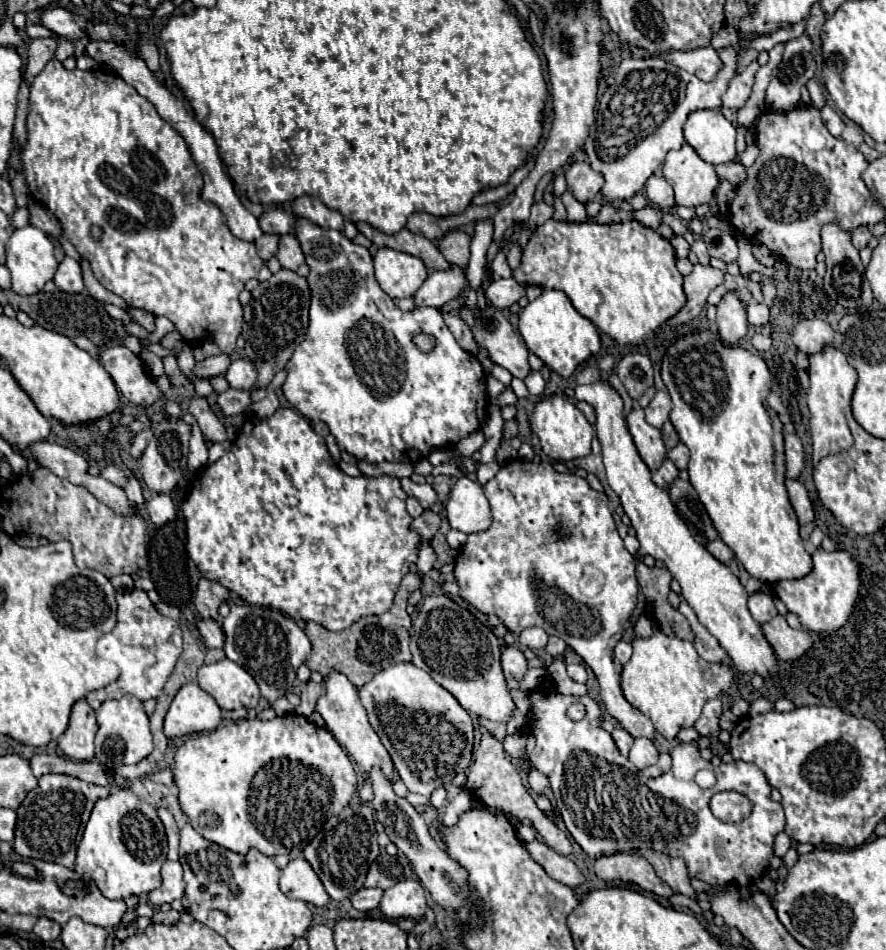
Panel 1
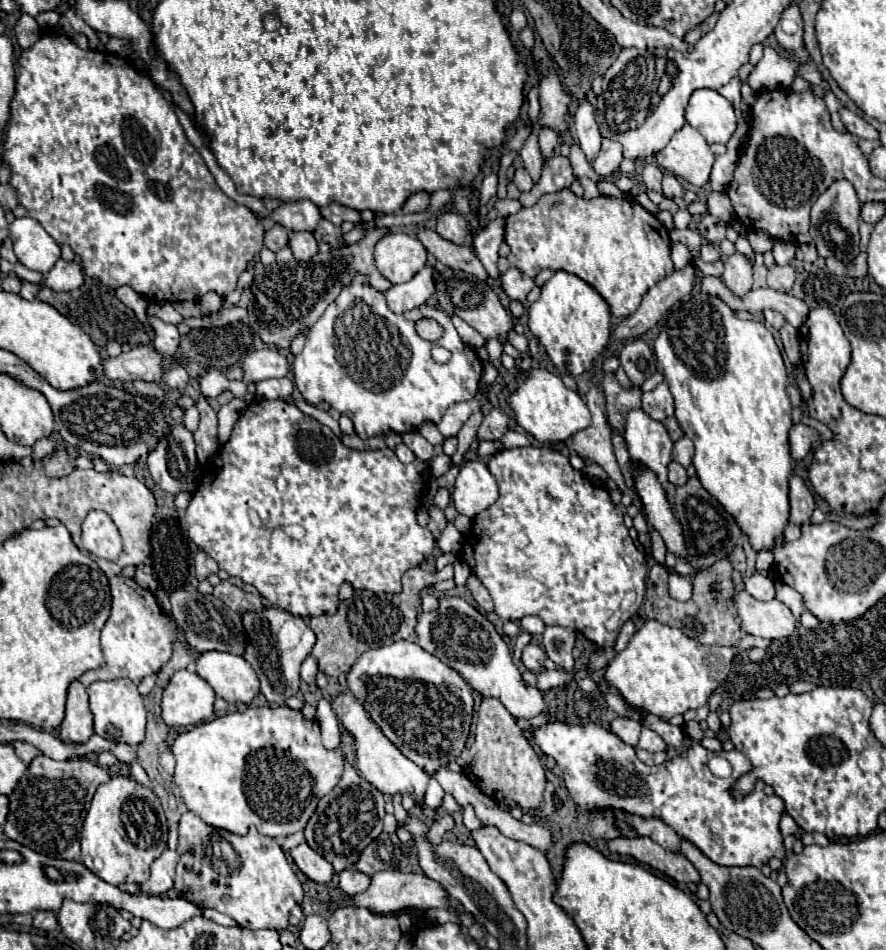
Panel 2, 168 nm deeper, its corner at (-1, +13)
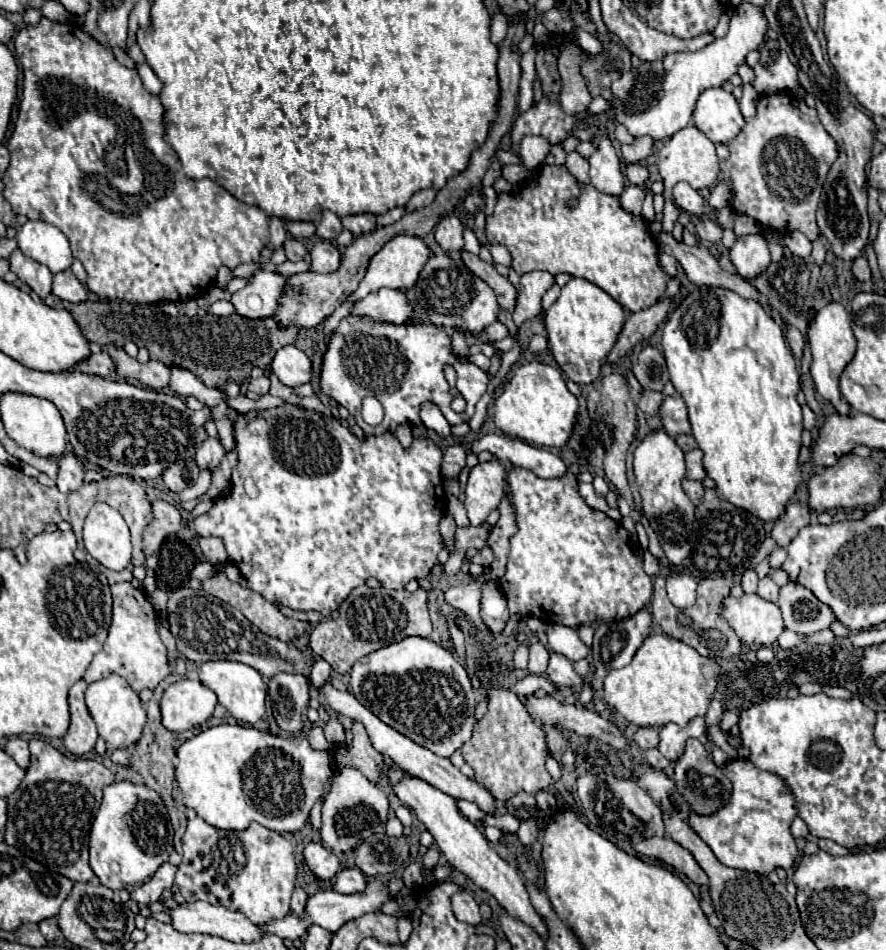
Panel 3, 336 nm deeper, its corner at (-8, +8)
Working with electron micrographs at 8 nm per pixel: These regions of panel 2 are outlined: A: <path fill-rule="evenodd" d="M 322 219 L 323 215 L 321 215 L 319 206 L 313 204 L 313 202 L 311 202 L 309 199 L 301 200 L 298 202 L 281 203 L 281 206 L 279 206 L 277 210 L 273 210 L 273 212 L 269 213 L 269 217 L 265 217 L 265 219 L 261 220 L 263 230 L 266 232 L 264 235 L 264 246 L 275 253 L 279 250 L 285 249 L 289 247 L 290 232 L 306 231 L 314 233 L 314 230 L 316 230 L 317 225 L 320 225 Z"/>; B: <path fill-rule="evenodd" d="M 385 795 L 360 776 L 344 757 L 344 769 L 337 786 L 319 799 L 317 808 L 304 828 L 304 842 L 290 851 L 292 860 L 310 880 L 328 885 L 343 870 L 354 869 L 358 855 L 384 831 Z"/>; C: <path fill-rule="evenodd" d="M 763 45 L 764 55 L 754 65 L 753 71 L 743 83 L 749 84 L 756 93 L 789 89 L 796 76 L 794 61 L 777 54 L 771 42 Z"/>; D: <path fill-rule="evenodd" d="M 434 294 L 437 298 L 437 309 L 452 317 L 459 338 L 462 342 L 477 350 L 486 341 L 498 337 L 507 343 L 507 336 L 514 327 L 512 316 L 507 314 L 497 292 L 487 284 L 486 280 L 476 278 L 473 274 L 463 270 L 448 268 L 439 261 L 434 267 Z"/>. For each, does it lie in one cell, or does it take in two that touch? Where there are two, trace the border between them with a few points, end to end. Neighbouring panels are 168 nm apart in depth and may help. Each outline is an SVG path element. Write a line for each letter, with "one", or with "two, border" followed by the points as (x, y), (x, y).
A: two, border (266, 232), (275, 223), (280, 223), (289, 232)
B: two, border (304, 841), (332, 866), (335, 875)
C: one
D: two, border (452, 317), (457, 315), (464, 319), (486, 340)

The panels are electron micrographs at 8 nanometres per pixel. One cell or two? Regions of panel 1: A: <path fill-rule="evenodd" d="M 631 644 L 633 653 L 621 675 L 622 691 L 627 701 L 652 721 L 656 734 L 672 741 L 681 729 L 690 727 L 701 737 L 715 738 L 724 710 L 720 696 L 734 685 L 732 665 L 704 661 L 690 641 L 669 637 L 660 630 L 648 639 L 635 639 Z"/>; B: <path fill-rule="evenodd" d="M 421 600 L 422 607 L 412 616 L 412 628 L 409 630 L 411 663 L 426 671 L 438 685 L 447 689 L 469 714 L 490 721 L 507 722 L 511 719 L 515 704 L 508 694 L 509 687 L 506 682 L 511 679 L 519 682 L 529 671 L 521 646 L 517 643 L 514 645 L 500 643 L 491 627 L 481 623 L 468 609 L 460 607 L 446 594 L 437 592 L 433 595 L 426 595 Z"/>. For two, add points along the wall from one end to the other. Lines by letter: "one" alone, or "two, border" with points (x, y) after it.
A: two, border (719, 696), (715, 696), (703, 705), (701, 714), (693, 727)
B: two, border (502, 644), (500, 648), (500, 670), (506, 681)

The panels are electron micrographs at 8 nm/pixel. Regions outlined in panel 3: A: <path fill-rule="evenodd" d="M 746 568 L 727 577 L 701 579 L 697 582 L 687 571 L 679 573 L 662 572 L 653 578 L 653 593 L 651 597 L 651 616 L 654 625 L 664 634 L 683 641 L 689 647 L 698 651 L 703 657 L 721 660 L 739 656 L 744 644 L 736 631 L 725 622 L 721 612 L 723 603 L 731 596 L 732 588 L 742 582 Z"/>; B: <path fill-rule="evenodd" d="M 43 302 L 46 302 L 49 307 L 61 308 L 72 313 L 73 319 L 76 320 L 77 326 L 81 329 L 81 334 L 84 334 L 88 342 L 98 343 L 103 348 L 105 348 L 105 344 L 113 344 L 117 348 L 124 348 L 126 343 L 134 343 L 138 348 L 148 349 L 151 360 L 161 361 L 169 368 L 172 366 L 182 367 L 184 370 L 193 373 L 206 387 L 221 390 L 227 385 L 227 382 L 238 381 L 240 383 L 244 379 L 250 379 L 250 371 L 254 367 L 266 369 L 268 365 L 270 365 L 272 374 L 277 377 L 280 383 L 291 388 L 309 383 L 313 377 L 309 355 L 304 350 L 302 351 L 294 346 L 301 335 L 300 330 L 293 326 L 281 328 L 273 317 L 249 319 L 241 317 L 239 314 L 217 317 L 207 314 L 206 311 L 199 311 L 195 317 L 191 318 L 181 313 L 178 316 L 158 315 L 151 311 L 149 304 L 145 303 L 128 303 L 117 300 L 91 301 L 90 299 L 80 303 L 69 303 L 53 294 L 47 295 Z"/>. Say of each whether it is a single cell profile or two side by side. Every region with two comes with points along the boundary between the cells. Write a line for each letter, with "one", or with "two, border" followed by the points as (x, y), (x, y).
A: two, border (667, 575), (665, 580), (667, 598), (680, 608), (690, 606), (695, 600), (698, 582)
B: two, border (293, 344), (282, 346), (273, 355), (270, 364)

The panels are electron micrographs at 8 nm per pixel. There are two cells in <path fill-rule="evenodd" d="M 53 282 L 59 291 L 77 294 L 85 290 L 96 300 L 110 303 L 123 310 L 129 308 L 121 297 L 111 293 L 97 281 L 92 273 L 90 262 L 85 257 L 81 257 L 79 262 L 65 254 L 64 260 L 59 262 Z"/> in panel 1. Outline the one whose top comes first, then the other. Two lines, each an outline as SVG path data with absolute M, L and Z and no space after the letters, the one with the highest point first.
M65 254L64 260L59 262L53 282L59 291L65 293L81 293L85 290L79 261Z
M81 257L79 264L81 267L85 291L88 292L88 294L91 295L92 298L118 306L123 310L129 308L127 303L125 303L121 297L115 295L115 293L111 293L97 281L92 273L90 262L85 259L85 257Z

